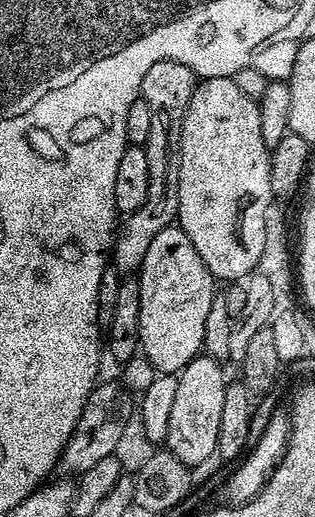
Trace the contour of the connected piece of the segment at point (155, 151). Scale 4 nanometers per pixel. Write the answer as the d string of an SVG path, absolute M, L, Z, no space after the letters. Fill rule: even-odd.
M159 60L146 70L146 78L142 78L140 95L150 106L152 130L155 139L164 144L149 142L143 145L146 162L150 162L150 190L146 190L146 198L138 210L127 213L128 220L119 229L110 249L110 260L121 274L132 274L139 269L146 258L146 250L150 250L150 242L154 242L154 234L169 227L177 219L176 199L178 198L178 170L180 169L180 138L182 122L188 109L190 98L194 94L198 77L185 66L182 60Z

